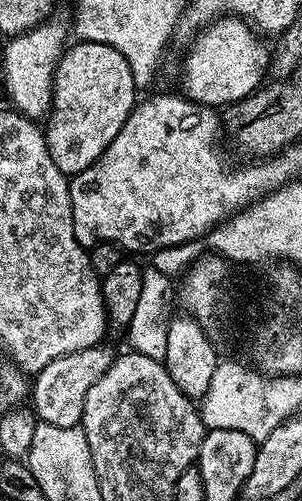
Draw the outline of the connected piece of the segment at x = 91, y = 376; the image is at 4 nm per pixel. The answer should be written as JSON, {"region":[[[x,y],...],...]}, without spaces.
{"region":[[[103,346],[77,350],[73,354],[53,358],[53,362],[49,362],[49,366],[34,373],[33,383],[29,388],[29,404],[34,415],[49,426],[80,427],[89,386],[93,386],[97,382],[97,378],[101,378],[101,374],[105,374],[112,359],[112,353],[107,353]]]}

